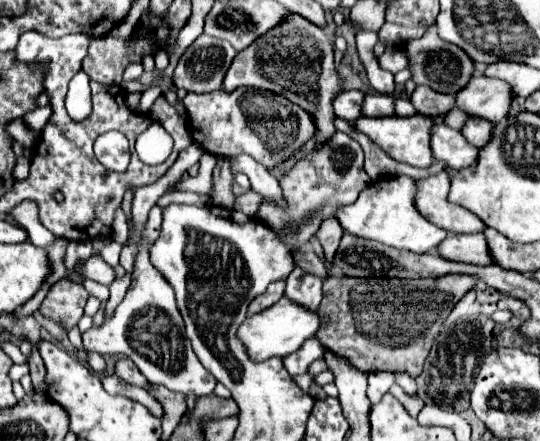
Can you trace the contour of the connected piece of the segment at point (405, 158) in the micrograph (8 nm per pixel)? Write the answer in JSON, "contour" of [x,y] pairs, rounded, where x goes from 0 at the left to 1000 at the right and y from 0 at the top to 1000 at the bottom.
{"contour":[[[767,259],[759,268],[737,268],[737,263],[711,263],[711,268],[674,268],[667,263],[663,272],[656,272],[656,295],[678,304],[696,331],[704,331],[726,363],[733,367],[752,367],[759,376],[770,381],[789,381],[800,372],[800,340],[796,340],[796,290],[800,290],[800,272],[781,263],[781,259]]]}

